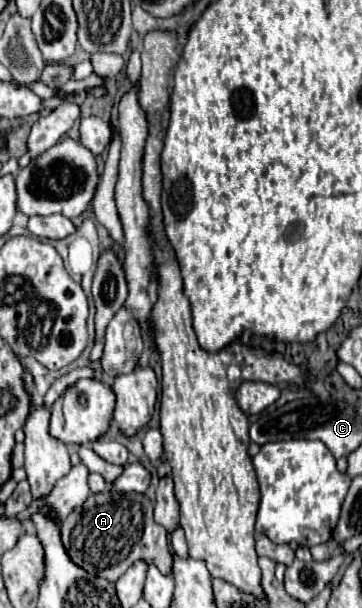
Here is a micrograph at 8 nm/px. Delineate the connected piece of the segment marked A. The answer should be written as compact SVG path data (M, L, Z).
M91 493L87 501L61 523L61 541L69 559L89 575L115 583L137 559L149 559L163 575L171 575L173 557L167 547L167 533L159 525L155 533L153 501L143 493Z

